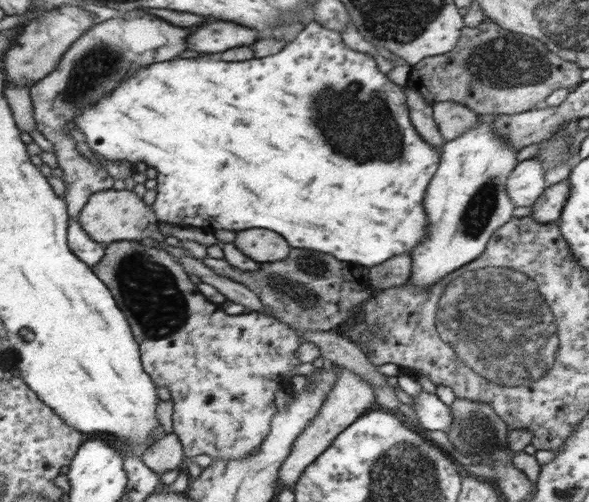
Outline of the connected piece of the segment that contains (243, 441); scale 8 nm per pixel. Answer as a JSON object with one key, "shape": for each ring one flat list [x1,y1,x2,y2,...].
{"shape":[[145,241,113,242,107,246,104,259,95,265,93,270,111,288,116,301,119,303,119,308,122,309,124,315,127,315,136,341,141,347,144,369,152,376,154,383,158,387,165,387,170,391,174,403,172,414,173,433,180,439,185,455,187,457,210,455,213,460,242,460,254,456,258,452,258,448,262,448,262,445,271,434,272,422,278,412,274,399,276,399,278,391,284,387,284,383,288,383,291,380,291,377,284,379,284,376,289,376,289,373,292,373,292,369,299,364,299,359,296,357,297,347,301,343,298,333,280,319,264,312,251,311,242,315,228,315,225,311,216,311,216,313,204,311,206,297,200,293,198,285,192,283,192,279,188,277,189,273,184,269,184,266,168,251,151,246]]}

